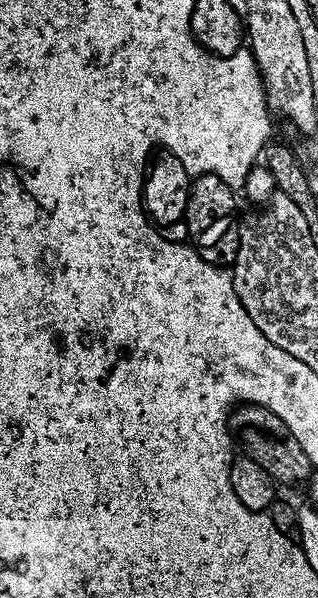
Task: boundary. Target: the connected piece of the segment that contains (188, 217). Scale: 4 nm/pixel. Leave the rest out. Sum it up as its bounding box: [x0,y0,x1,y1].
[184,172,240,266]

